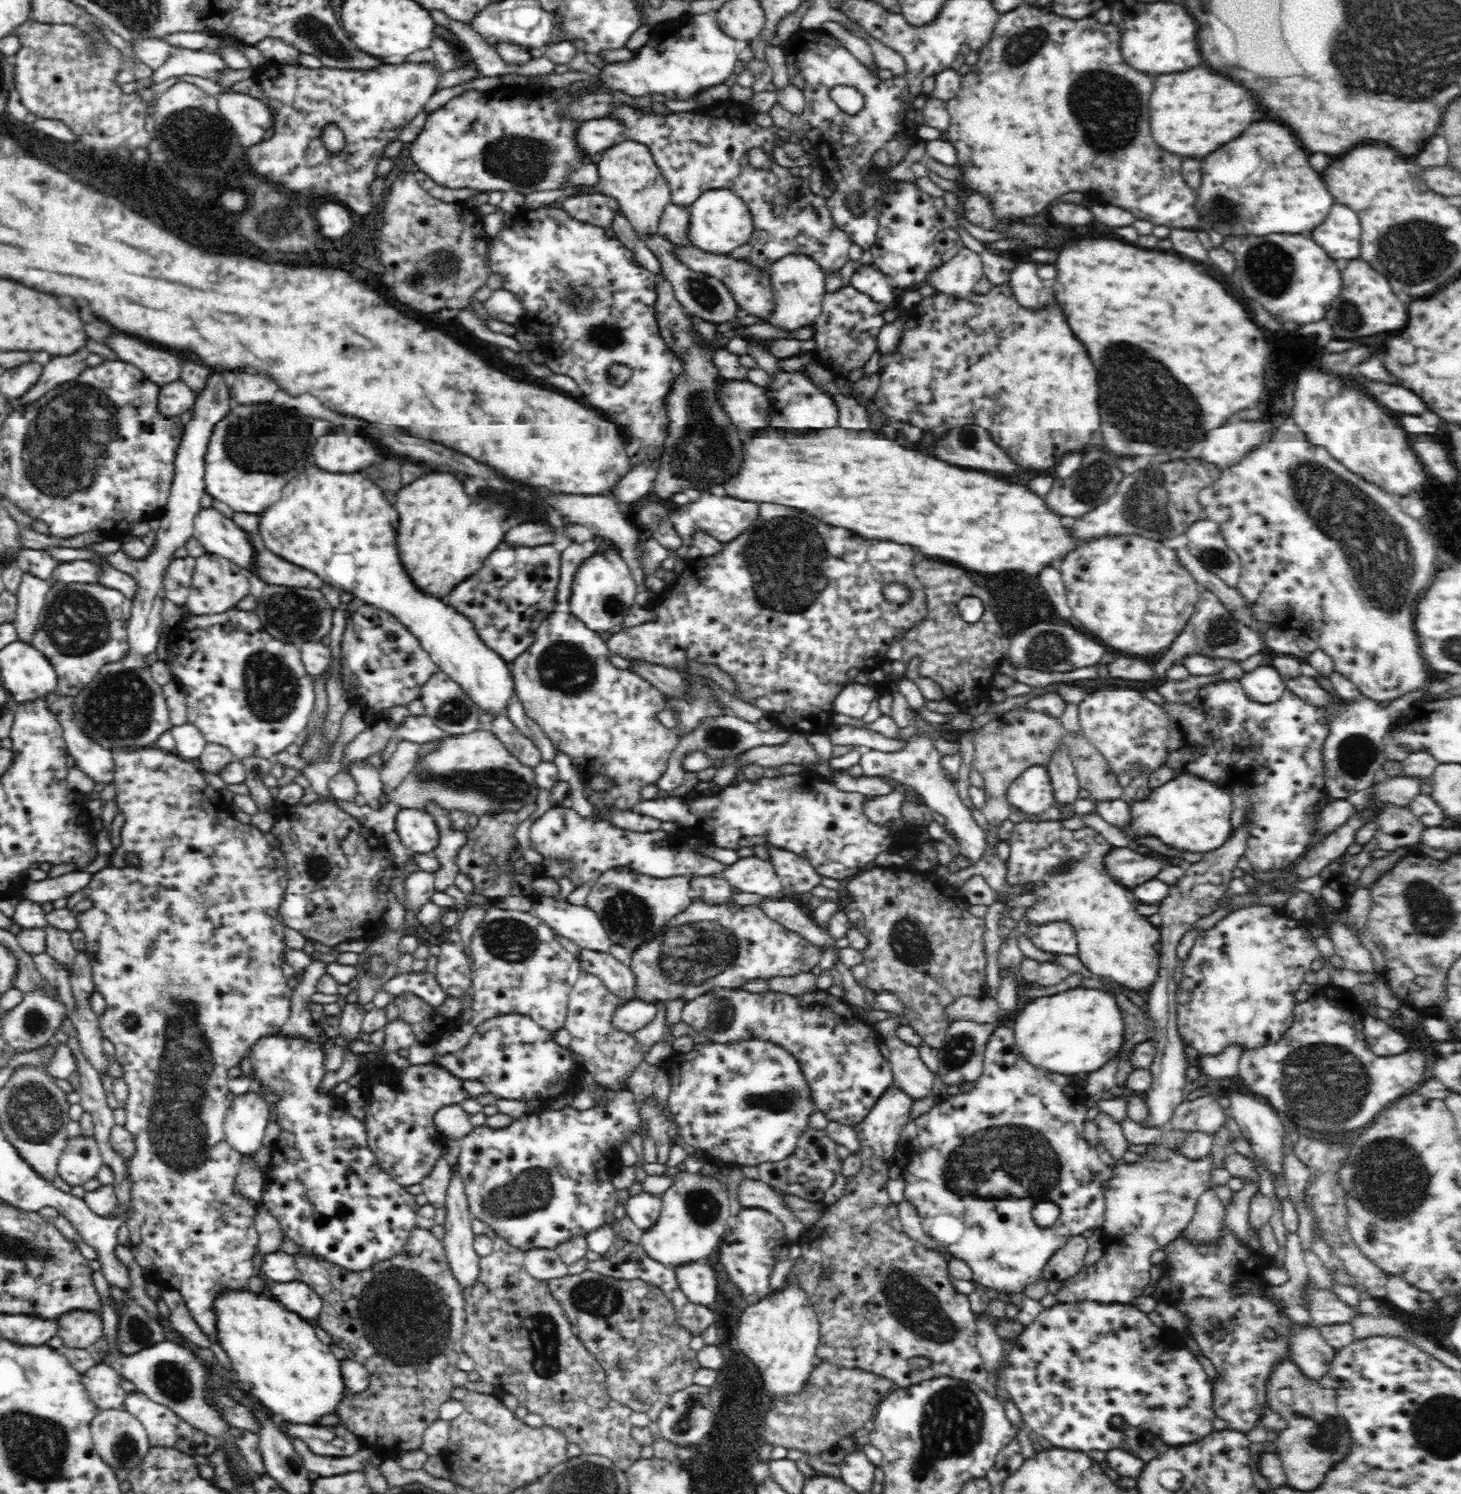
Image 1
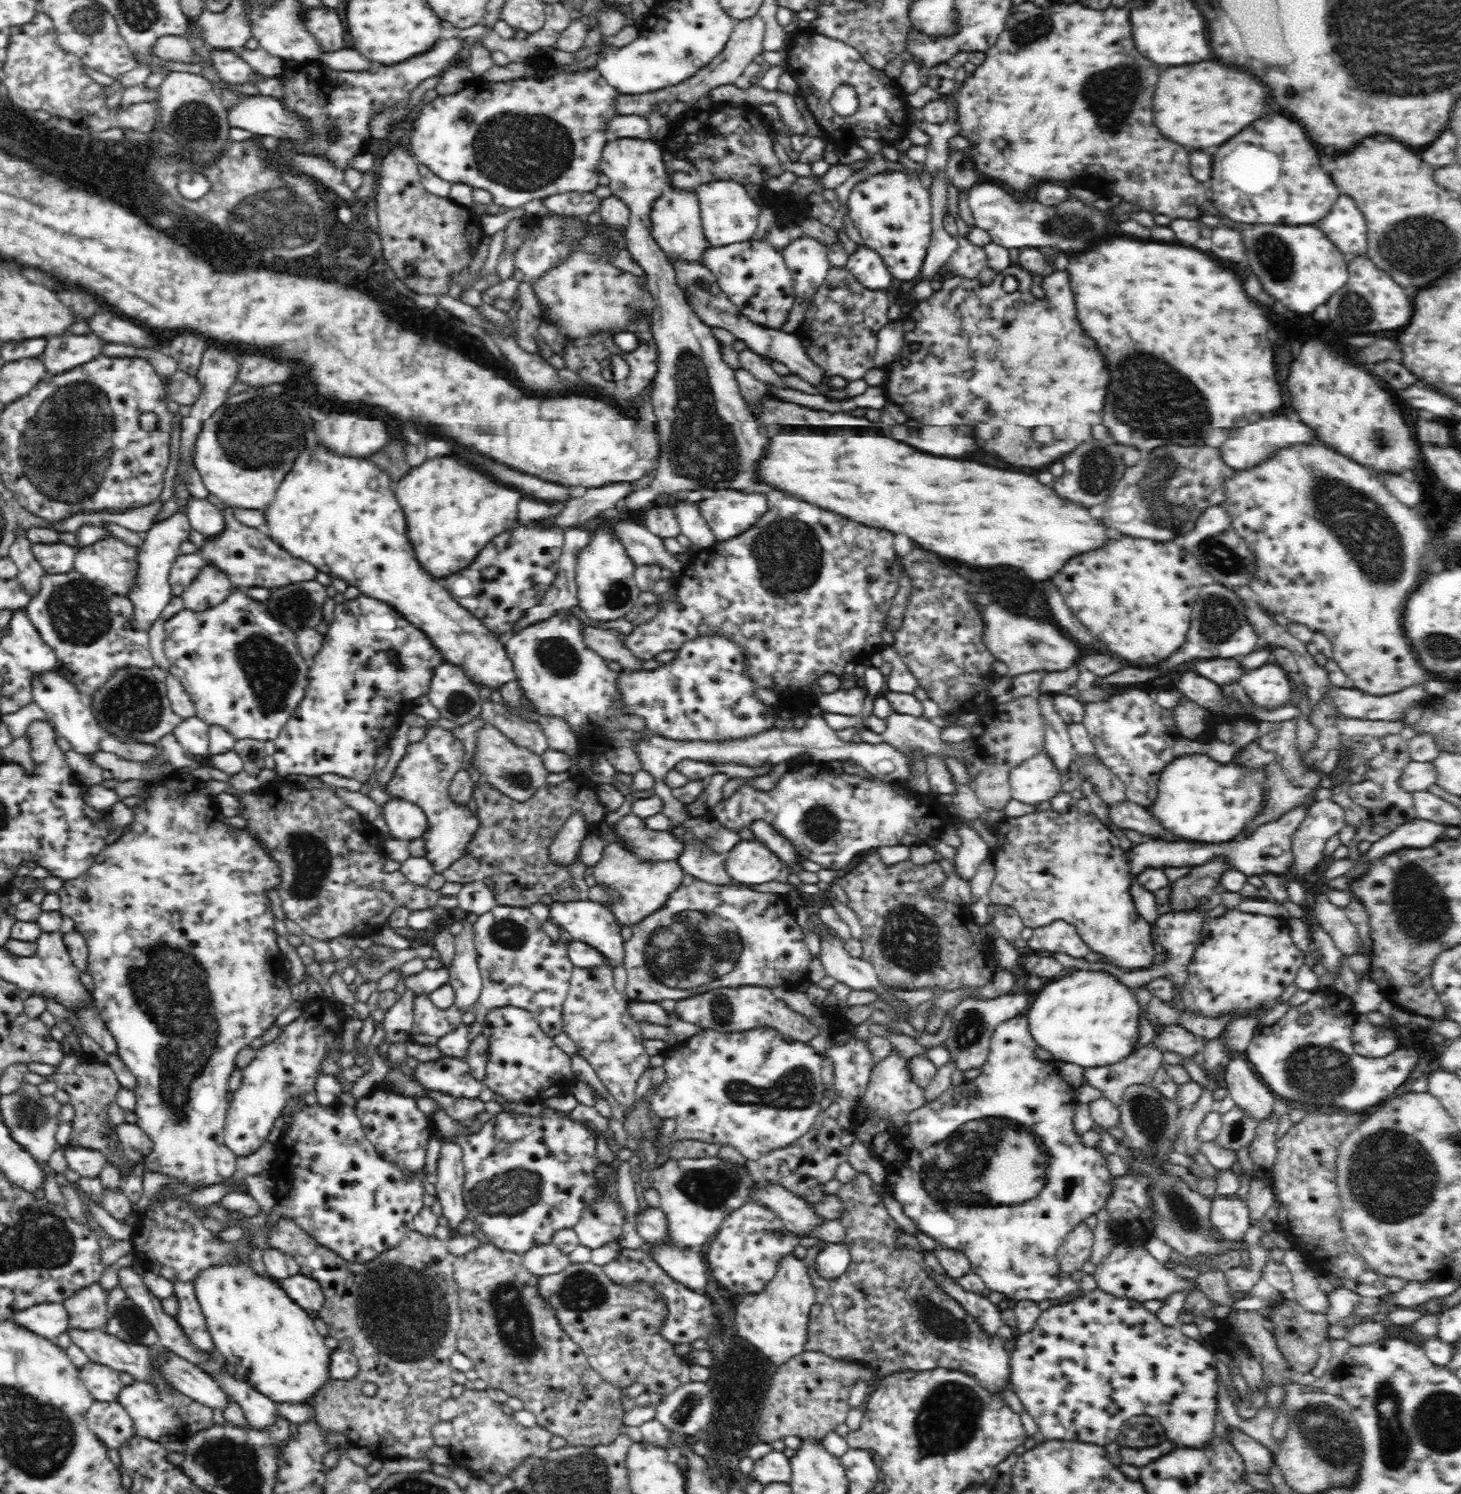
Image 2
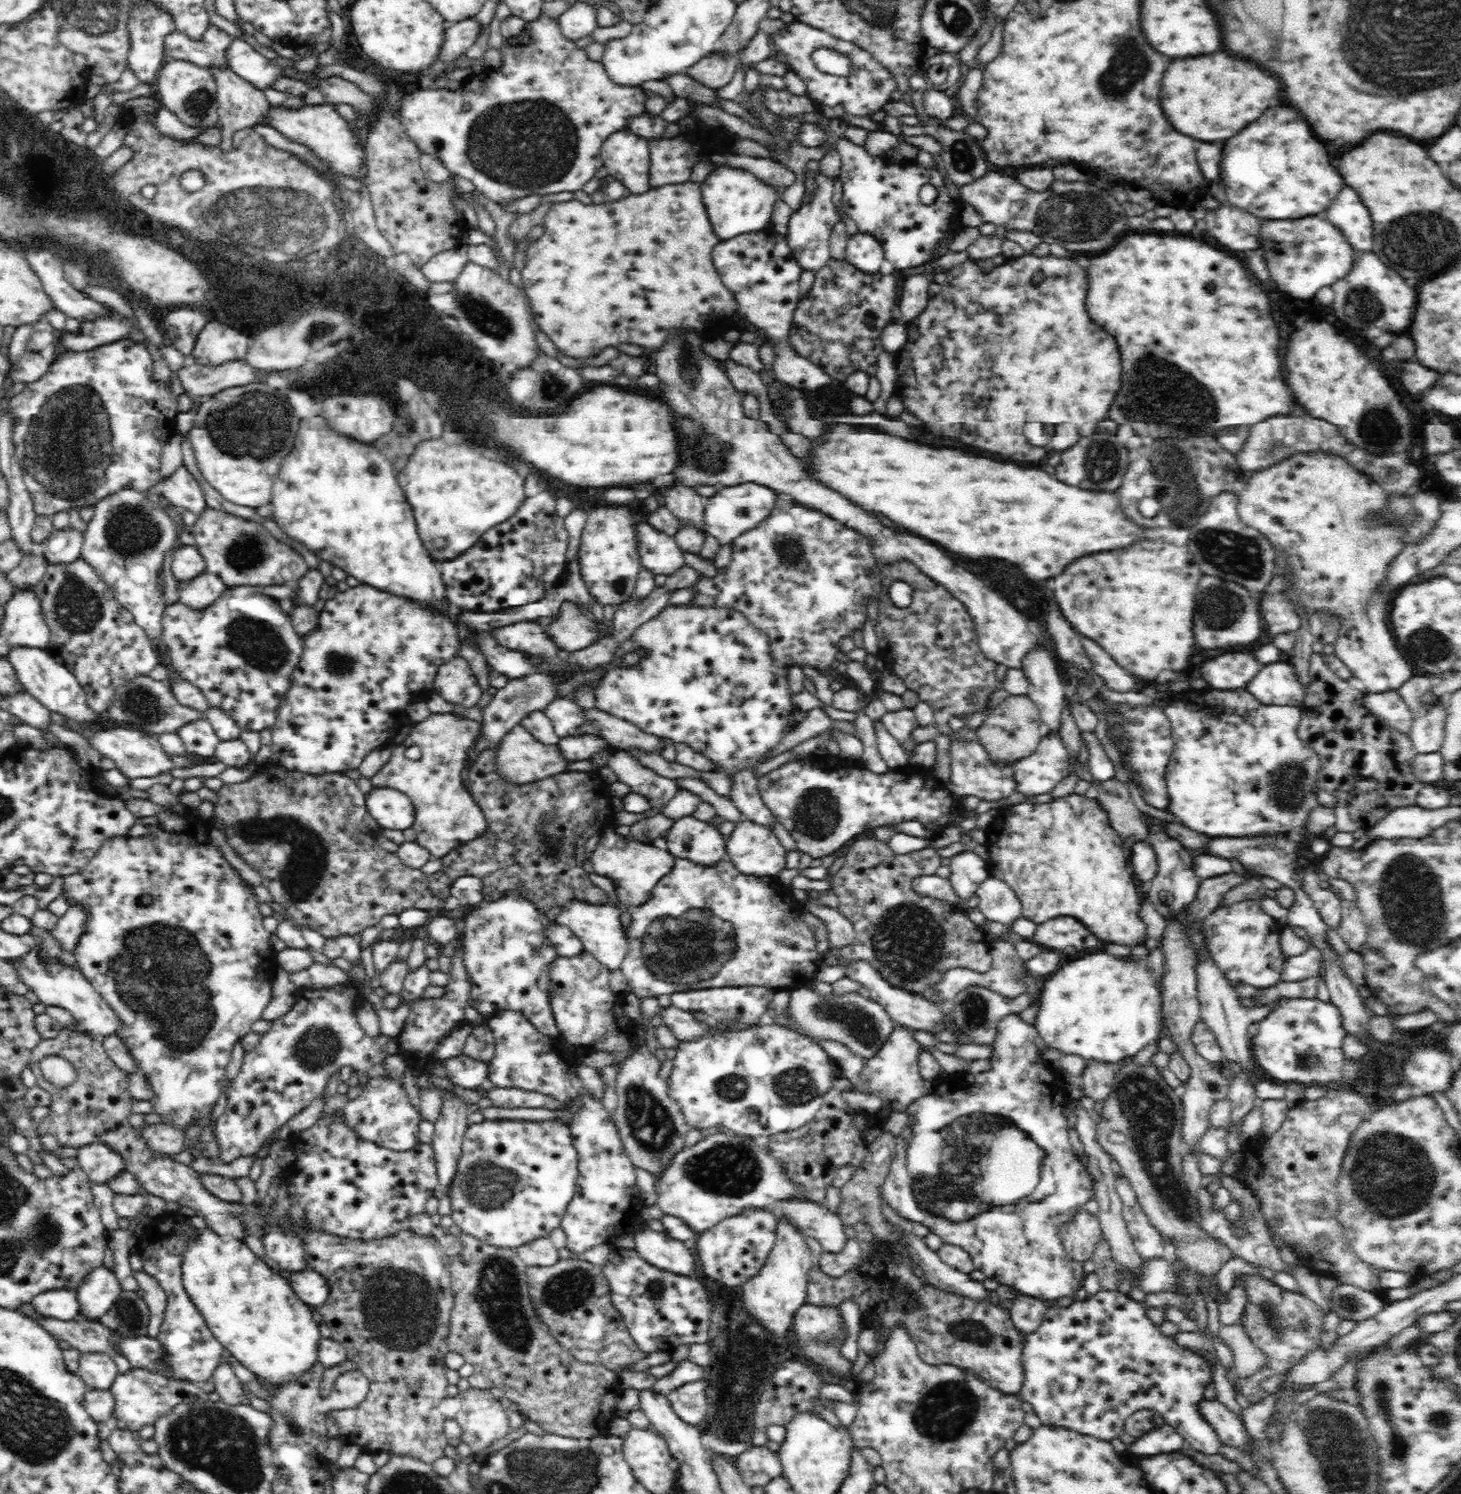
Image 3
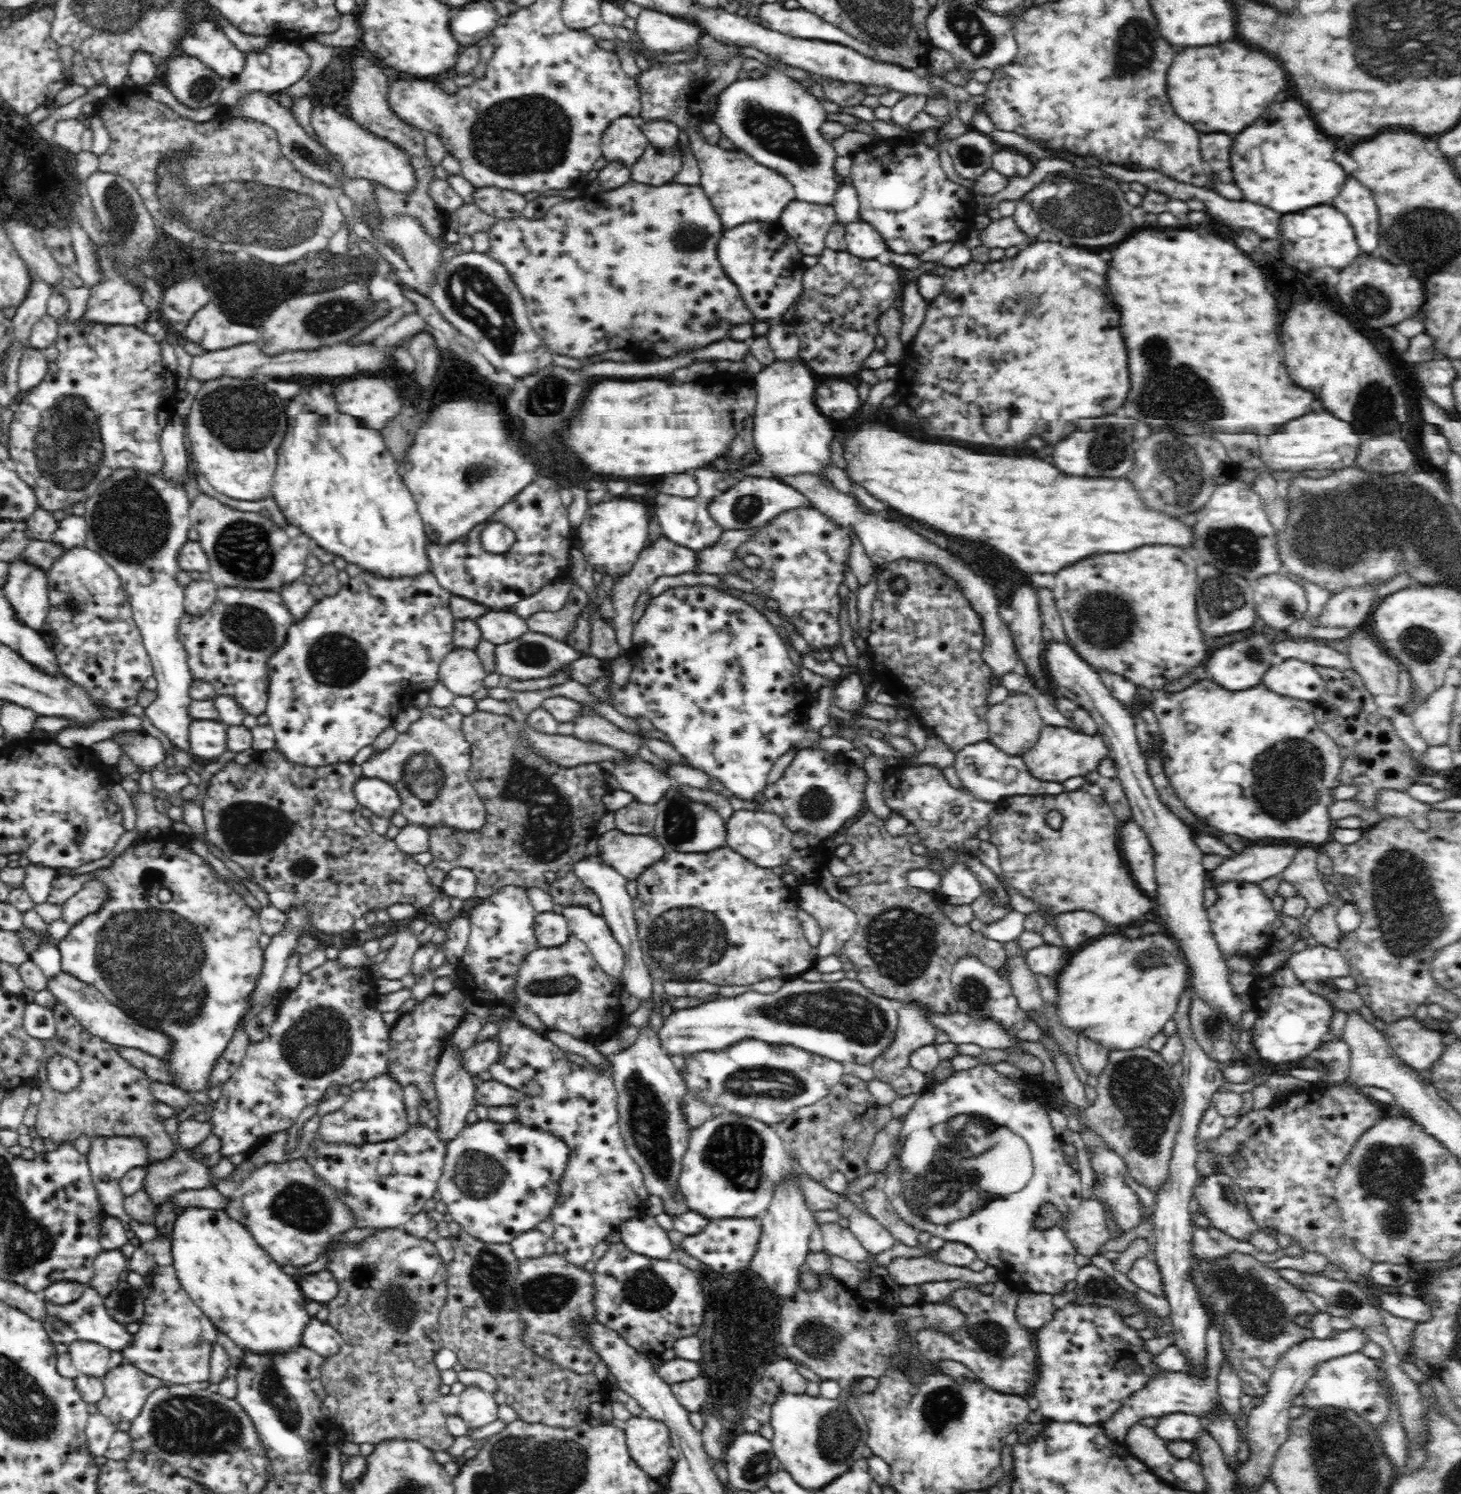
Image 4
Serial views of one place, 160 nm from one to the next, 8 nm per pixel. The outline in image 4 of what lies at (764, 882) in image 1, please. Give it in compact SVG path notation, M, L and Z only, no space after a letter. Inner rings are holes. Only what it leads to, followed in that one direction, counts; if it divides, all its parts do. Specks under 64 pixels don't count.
M734 810L726 822L725 844L744 855L758 866L774 868L787 864L793 848L790 839L794 832L788 829L783 818L766 810Z

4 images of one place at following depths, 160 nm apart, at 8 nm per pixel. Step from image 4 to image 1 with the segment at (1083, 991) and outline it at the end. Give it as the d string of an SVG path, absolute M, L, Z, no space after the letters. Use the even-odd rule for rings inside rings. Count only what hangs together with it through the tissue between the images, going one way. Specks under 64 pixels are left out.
M1077 986L1029 1000L1014 1016L1014 1037L1028 1061L1046 1071L1087 1074L1117 1058L1124 1044L1124 1013L1111 991Z

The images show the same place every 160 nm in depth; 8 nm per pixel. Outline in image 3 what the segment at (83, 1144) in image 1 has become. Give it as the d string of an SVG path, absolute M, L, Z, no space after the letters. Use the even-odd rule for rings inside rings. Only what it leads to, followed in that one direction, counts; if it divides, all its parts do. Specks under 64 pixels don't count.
M92 1143L77 1148L78 1165L96 1184L106 1184L126 1172L126 1161L106 1143Z

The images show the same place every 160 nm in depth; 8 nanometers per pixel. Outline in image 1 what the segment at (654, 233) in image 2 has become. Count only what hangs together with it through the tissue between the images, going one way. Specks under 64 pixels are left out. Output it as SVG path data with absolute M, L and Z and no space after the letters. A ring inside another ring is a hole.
M668 203L660 215L659 235L668 239L675 247L684 248L692 245L688 237L691 207L680 203Z

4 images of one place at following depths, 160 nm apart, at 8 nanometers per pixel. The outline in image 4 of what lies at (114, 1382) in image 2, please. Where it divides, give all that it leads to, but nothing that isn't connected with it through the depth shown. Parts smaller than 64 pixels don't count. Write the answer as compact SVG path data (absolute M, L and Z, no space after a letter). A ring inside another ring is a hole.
M79 1340L69 1344L67 1353L80 1374L86 1373L103 1379L108 1372L110 1352L108 1347L100 1343Z

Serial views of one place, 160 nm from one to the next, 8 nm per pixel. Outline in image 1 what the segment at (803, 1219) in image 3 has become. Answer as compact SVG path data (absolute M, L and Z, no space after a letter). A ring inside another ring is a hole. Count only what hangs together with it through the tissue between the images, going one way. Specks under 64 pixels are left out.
M743 1179L738 1188L742 1207L763 1208L771 1212L785 1227L787 1238L794 1242L805 1236L806 1227L784 1201L785 1193L762 1180Z

